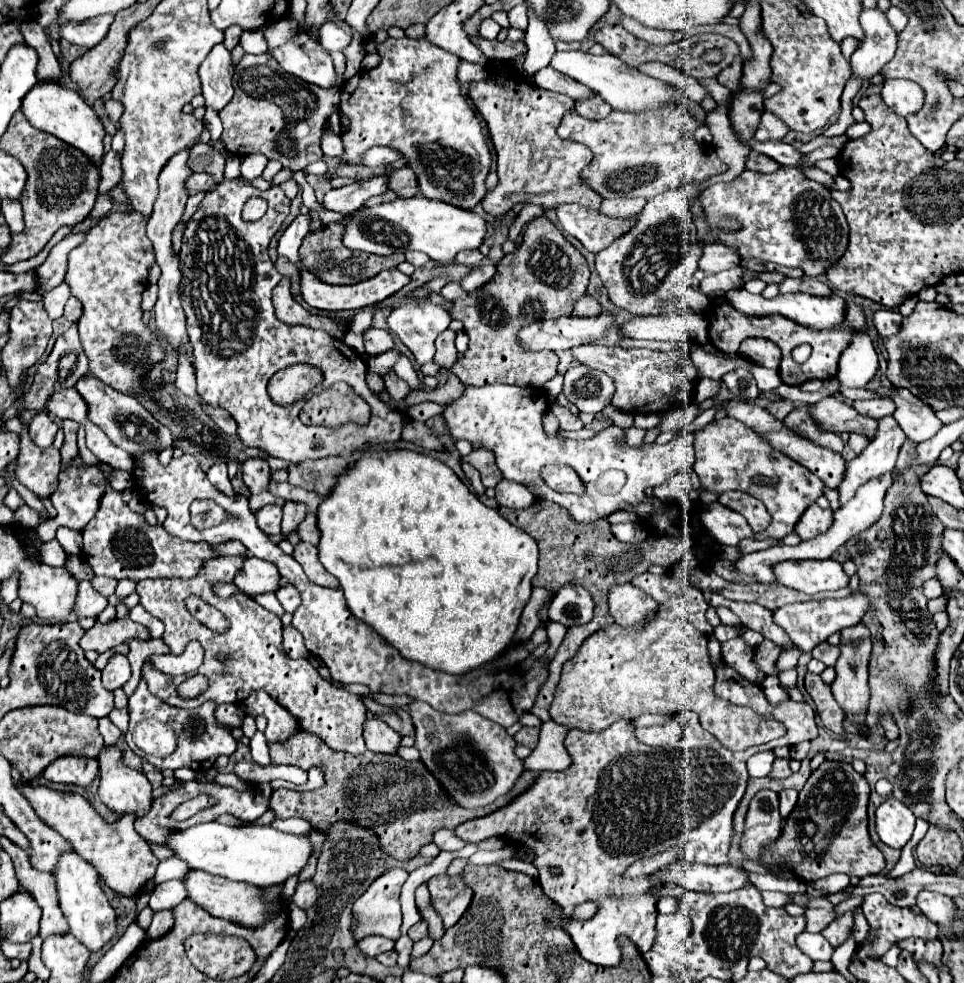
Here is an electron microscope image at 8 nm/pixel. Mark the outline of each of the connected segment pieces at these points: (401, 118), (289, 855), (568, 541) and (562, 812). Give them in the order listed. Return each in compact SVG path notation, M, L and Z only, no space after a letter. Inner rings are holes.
M388 38L384 44L378 46L380 54L380 66L374 70L364 70L350 78L344 88L340 90L342 102L340 110L348 116L350 128L342 134L344 142L344 156L342 158L328 158L324 160L330 164L330 170L326 178L332 178L332 172L336 170L338 164L360 164L360 156L372 148L372 146L386 146L394 148L404 156L408 166L414 170L418 178L418 190L422 196L432 198L432 200L442 200L446 204L464 208L464 210L474 210L478 202L484 200L486 196L486 186L484 180L490 170L492 154L486 144L486 136L482 132L482 124L476 118L472 106L468 104L460 82L458 82L458 58L434 44L430 44L426 38L412 40L412 38L402 38L394 40Z
M206 822L184 832L170 834L166 844L194 870L204 870L208 874L248 882L260 888L282 886L290 876L296 876L306 868L308 858L314 852L314 846L308 836L296 836L274 830L272 826L256 824L224 826L218 822Z
M536 500L526 510L510 510L508 514L504 512L504 518L510 524L514 524L516 528L530 534L538 544L540 562L538 562L538 574L532 580L534 586L542 586L548 592L556 594L558 588L564 584L580 584L592 592L592 598L596 604L594 618L590 624L578 626L578 628L574 628L574 632L566 632L564 644L560 644L560 648L552 660L558 664L564 664L578 650L578 646L590 634L594 634L594 630L614 624L614 618L608 612L608 598L606 598L610 586L630 582L634 576L646 572L652 564L660 564L660 566L668 568L670 564L676 564L684 556L684 552L690 548L684 538L644 540L644 542L638 542L634 548L632 544L616 540L614 534L610 532L610 524L606 520L598 520L592 524L574 522L574 518L570 518L566 508L562 508L554 502L548 502L548 500Z
M724 660L718 662L716 666L716 694L720 698L726 698L728 702L734 704L744 704L754 708L756 712L766 712L772 718L778 718L778 722L784 722L784 726L788 728L788 734L782 736L780 740L768 742L764 746L754 746L748 748L746 752L702 752L702 726L698 722L698 716L692 712L684 712L686 716L686 724L684 724L684 738L682 744L686 752L678 750L660 750L660 748L652 748L646 746L642 742L636 740L634 736L634 726L630 724L630 720L620 720L614 722L610 728L602 730L602 732L586 732L586 730L570 730L566 736L566 750L570 752L574 764L564 770L564 772L540 772L540 776L536 778L534 786L524 792L522 796L518 796L510 806L484 816L484 818L474 818L468 820L464 824L460 824L456 828L456 836L462 838L464 842L482 842L486 838L498 836L498 838L508 838L512 842L512 846L524 846L528 850L532 850L536 854L534 858L534 866L538 868L540 876L538 882L542 878L542 890L544 894L554 900L556 904L560 904L560 908L564 908L566 912L574 910L580 902L592 900L600 906L598 914L586 922L568 922L564 926L564 930L572 936L580 956L592 964L598 966L618 966L618 962L622 962L622 950L618 944L618 938L624 936L630 942L634 942L638 946L638 950L644 954L652 948L654 938L656 938L656 896L648 894L654 888L660 888L656 884L654 876L642 876L642 878L622 878L622 872L626 870L626 866L630 866L636 858L644 858L644 856L652 856L658 852L664 852L666 848L672 846L682 846L682 858L688 862L700 862L700 864L714 864L714 866L724 866L730 864L728 858L728 850L730 850L730 842L734 836L734 826L732 826L732 818L734 812L746 792L746 760L756 754L756 752L764 752L764 750L774 750L778 746L796 746L798 742L804 740L814 740L818 736L818 728L814 722L814 710L806 704L806 702L794 702L794 700L786 700L778 706L772 706L766 700L764 690L742 678L736 670L732 670ZM564 818L570 818L570 824L564 824ZM558 866L562 870L560 876L552 876L550 868Z

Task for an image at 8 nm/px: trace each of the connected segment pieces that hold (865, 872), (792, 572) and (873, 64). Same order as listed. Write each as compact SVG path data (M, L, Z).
M826 760L816 772L812 772L800 790L800 798L794 810L784 818L786 824L778 836L778 842L762 850L762 866L766 868L768 864L782 864L806 884L838 872L856 878L880 874L886 866L886 860L882 852L872 844L868 834L868 794L870 786L866 778L858 774L848 762Z
M788 560L774 566L778 582L804 594L816 594L824 590L846 588L850 576L842 570L842 564L828 560Z
M880 8L862 10L860 24L866 32L866 38L862 46L852 54L850 66L856 76L860 76L862 80L870 80L892 60L898 34Z

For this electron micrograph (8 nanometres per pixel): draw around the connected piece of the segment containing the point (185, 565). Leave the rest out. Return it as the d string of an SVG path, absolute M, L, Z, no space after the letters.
M106 488L98 514L86 524L84 556L96 576L109 576L140 582L146 578L194 578L210 558L218 558L216 550L204 542L174 538L162 526L150 526L142 514L136 514L122 502L120 492Z

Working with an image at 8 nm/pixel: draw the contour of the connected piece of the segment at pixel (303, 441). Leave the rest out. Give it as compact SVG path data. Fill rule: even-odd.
M234 178L220 182L214 190L210 190L192 216L192 222L188 222L180 250L180 296L186 312L186 330L194 348L196 392L204 402L222 406L232 414L238 424L236 434L244 446L258 448L272 458L282 458L292 464L340 456L344 452L352 454L354 450L376 444L398 442L406 420L400 420L398 410L392 410L368 390L364 360L360 354L346 346L344 340L338 340L324 330L288 326L274 314L272 290L282 280L282 274L274 268L268 256L268 244L280 230L288 212L290 198L280 186L260 192L252 184L240 184ZM252 196L264 196L268 200L268 212L258 222L244 222L240 212ZM294 364L310 364L324 374L322 385L307 397L332 386L334 382L348 382L372 406L370 422L366 426L348 424L340 430L304 426L298 412L302 410L306 398L298 400L290 408L274 404L268 396L266 384L278 370Z

